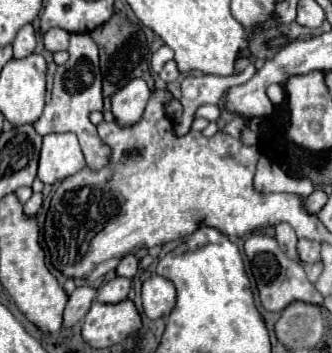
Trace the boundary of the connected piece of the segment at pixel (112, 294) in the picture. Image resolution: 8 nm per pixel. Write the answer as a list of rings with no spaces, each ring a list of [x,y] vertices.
[[[113,277],[107,283],[103,283],[97,291],[97,301],[101,303],[119,303],[123,299],[127,299],[131,287],[131,279],[127,277]]]

